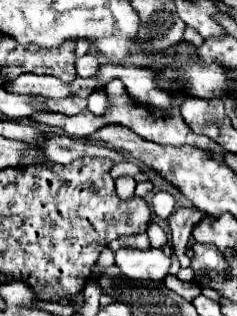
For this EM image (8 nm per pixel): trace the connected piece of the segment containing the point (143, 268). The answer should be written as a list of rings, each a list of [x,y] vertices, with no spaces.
[[[120,249],[116,251],[116,265],[130,279],[162,281],[168,273],[170,263],[172,263],[170,255],[166,255],[162,249],[146,249],[146,251]]]

